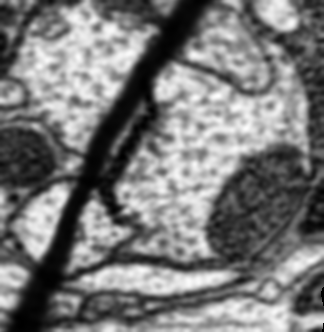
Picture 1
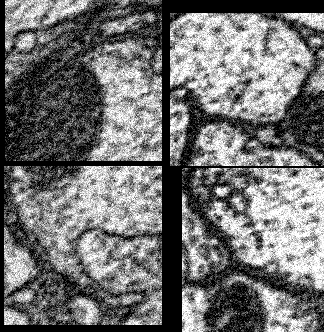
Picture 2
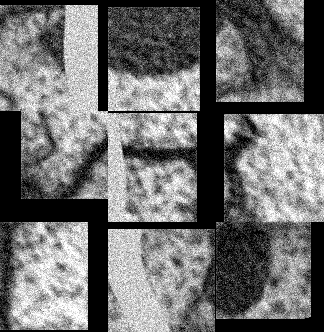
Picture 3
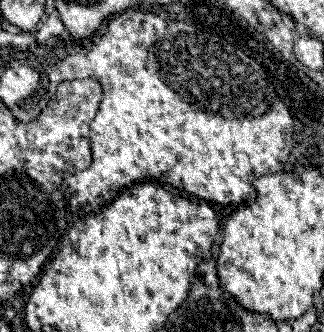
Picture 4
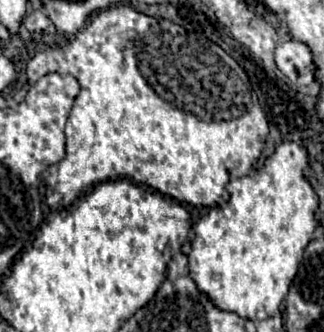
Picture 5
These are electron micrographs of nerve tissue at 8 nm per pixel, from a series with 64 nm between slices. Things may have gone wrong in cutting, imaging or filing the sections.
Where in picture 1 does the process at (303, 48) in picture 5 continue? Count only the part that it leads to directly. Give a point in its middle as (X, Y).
(269, 291)

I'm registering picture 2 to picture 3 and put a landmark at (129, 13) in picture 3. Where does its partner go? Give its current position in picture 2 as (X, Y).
(34, 132)

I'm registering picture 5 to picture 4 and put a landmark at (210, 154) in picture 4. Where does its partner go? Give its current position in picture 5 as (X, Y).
(186, 156)

